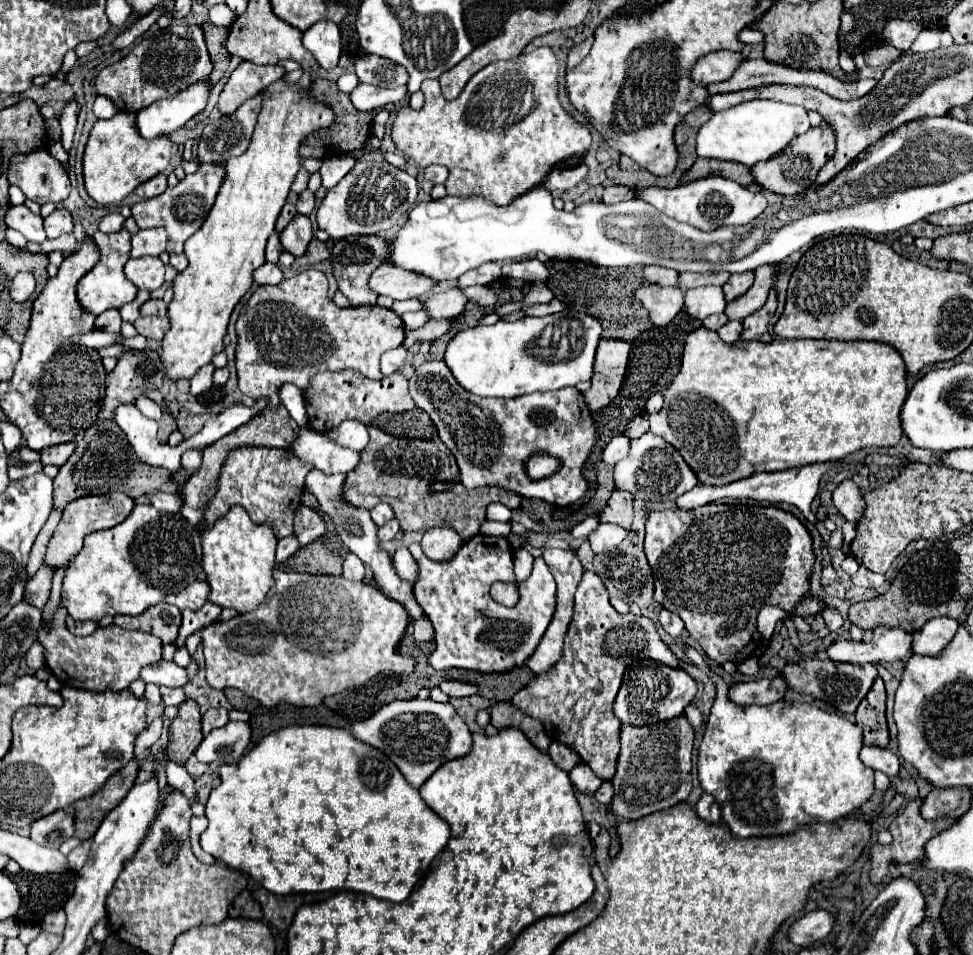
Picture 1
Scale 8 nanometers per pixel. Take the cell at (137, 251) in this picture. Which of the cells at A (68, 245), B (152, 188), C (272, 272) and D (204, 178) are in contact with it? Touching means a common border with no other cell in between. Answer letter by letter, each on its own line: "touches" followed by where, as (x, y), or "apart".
A: apart
B: apart
C: apart
D: touches (160, 227)

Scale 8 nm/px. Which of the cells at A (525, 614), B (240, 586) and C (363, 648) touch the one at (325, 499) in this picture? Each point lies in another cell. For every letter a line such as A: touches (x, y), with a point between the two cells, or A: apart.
A: touches (417, 601)
B: apart
C: touches (392, 599)

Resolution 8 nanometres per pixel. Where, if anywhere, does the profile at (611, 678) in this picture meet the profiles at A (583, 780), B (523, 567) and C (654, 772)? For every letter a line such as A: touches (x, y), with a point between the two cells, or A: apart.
A: touches (591, 769)
B: apart
C: touches (618, 754)

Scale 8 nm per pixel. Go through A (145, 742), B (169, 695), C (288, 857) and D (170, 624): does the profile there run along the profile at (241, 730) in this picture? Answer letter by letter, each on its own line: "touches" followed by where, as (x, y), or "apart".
A: apart
B: apart
C: touches (238, 760)
D: apart

